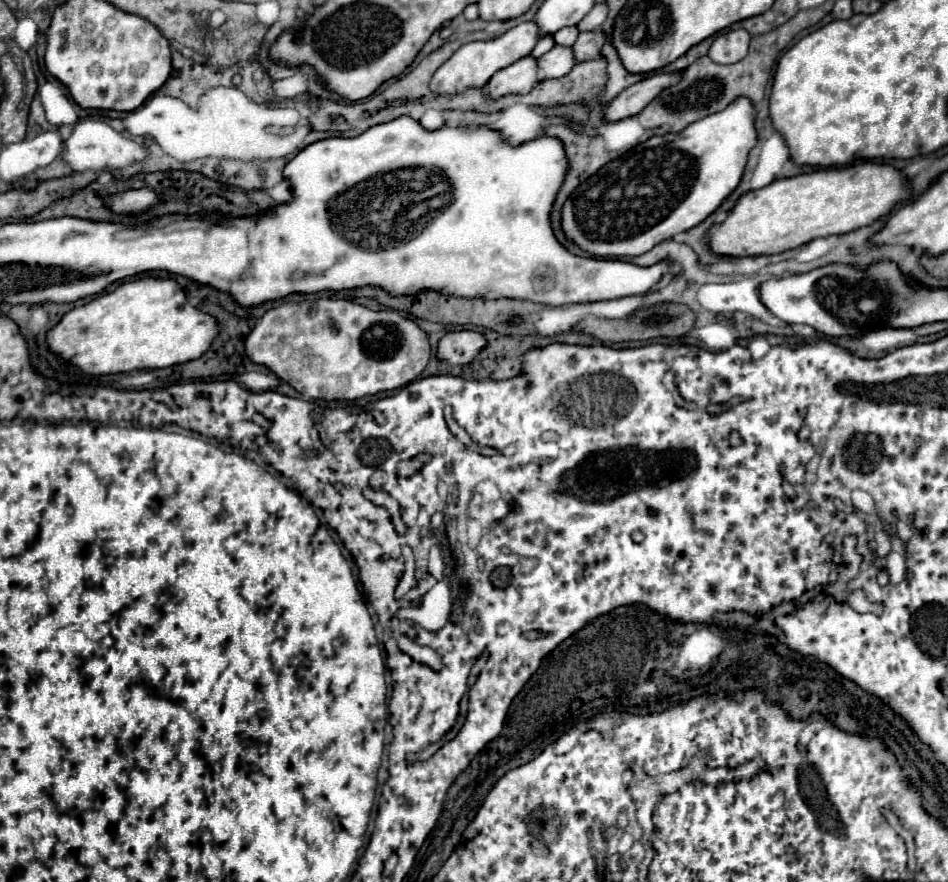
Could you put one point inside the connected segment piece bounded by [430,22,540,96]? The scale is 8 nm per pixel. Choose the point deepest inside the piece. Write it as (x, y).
(473, 64)

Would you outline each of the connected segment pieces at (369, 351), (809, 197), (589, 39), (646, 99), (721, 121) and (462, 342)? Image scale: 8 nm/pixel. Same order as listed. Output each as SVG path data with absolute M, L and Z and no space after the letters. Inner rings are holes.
M318 298L318 300L312 300L312 302L310 302L310 300L306 300L306 302L302 302L302 304L282 304L282 306L276 306L276 308L272 308L272 310L268 310L268 312L266 312L266 314L264 314L264 316L262 316L262 318L260 318L260 320L258 320L258 324L256 324L256 326L254 326L254 330L252 330L252 332L250 332L250 334L248 334L248 338L246 338L246 342L244 342L244 352L246 352L246 356L248 356L248 358L250 358L250 360L252 360L252 362L254 362L254 364L260 364L260 366L266 366L266 368L270 368L270 370L272 370L272 372L274 372L274 374L276 374L276 376L278 376L278 378L280 378L280 380L284 380L284 382L286 382L286 384L290 384L290 386L292 386L292 388L294 388L294 390L296 390L296 392L298 392L298 394L302 394L302 396L304 396L304 398L306 398L306 400L328 400L328 402L332 402L332 400L358 400L358 398L362 398L362 396L374 396L374 394L378 394L378 392L388 392L388 390L396 390L396 388L402 388L402 386L406 386L406 384L410 384L410 382L412 382L412 380L416 380L416 378L418 378L418 376L420 376L420 374L422 374L422 370L424 370L424 368L426 368L426 364L428 364L428 360L430 360L430 344L428 344L428 336L426 336L426 332L424 332L424 330L422 330L422 328L420 328L420 326L418 326L418 324L416 324L416 322L414 322L414 320L412 320L412 318L408 318L408 316L402 316L402 314L400 314L400 312L394 312L394 310L382 310L382 312L374 312L374 310L368 310L368 308L364 308L364 306L360 306L360 304L356 304L356 302L350 302L350 300L332 300L332 298ZM302 314L304 314L304 316L306 316L306 328L302 328L302 322L300 322L300 316L302 316Z
M860 162L846 168L816 170L746 192L730 210L728 218L710 234L708 246L718 256L760 256L778 254L816 238L846 234L880 216L886 216L896 202L910 196L910 184L890 164Z
M594 30L594 32L582 32L578 40L572 46L572 54L576 62L586 62L586 60L596 60L600 56L600 48L604 44L604 34Z
M680 72L676 74L654 74L650 78L640 80L638 84L622 90L612 102L606 104L604 108L604 120L606 122L616 122L622 118L630 118L634 114L638 114L644 106L648 106L658 94L660 90L664 90L666 86L672 86L674 82L678 82Z
M738 98L726 110L678 134L652 136L602 166L570 194L560 212L562 230L570 242L592 256L640 256L712 214L738 186L754 144L754 106L748 98Z
M452 330L438 344L438 360L454 366L466 366L474 362L488 346L488 338L474 330Z

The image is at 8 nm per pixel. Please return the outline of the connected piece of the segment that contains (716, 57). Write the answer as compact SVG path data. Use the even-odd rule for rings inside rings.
M730 30L720 34L708 50L708 58L716 64L736 64L748 52L750 34L746 30Z

